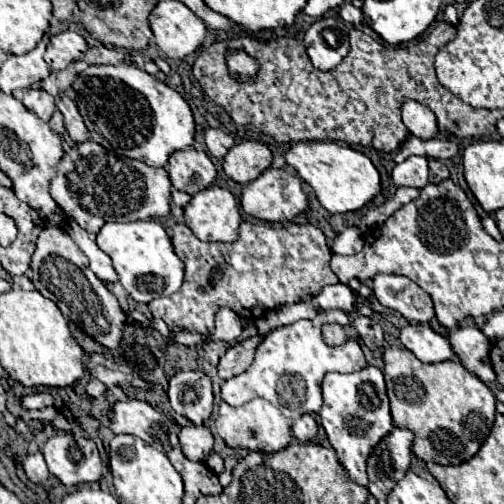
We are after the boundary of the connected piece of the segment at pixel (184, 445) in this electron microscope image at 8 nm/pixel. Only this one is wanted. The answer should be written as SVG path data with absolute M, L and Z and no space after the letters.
M189 426L181 428L179 444L183 454L193 462L205 462L209 452L213 450L213 434L205 426Z

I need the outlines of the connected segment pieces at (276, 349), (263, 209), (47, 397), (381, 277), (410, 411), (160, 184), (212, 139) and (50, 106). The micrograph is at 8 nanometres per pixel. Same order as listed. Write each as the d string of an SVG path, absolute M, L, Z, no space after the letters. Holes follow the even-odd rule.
M325 310L325 312L319 312L315 318L311 320L297 320L289 326L281 326L273 332L269 332L261 344L257 346L257 354L255 354L255 360L253 364L239 376L235 378L229 378L221 384L221 400L231 404L231 406L241 406L245 404L247 400L251 398L265 398L269 400L273 406L277 406L281 410L283 416L287 416L289 420L295 420L307 412L317 412L321 408L321 380L327 372L357 372L361 368L367 366L365 362L365 356L363 356L363 350L357 342L345 342L343 346L337 346L337 348L331 348L323 342L321 338L321 326L323 322L339 322L339 324L347 324L349 322L349 316L343 312L343 310Z
M267 168L259 178L251 180L241 190L241 206L245 214L265 220L265 222L285 222L293 220L297 214L301 214L307 208L307 196L301 190L301 180L287 170L279 168Z
M37 392L37 394L23 398L23 408L27 408L27 410L45 408L45 406L53 406L53 396L49 392Z
M377 274L373 278L373 294L377 300L401 312L407 320L417 320L417 322L431 322L435 312L433 312L433 302L427 292L423 292L415 282L411 282L407 276L387 276L387 274ZM413 298L425 298L425 306L417 308L413 304Z
M389 346L383 352L383 374L393 424L415 434L413 452L417 458L437 464L461 464L477 454L491 432L497 398L459 360L425 364L409 350Z
M87 140L73 146L59 162L57 176L51 180L51 196L83 230L97 234L103 222L133 222L167 216L171 180L163 168L151 168L131 158L117 158L103 146Z
M209 128L205 132L205 144L207 144L207 150L215 156L215 158L223 158L227 154L227 150L235 144L233 138L221 130L215 130L215 128Z
M25 90L25 94L21 96L21 102L23 102L23 106L27 110L35 112L45 122L51 118L51 114L55 110L53 98L47 92L43 92L43 90Z

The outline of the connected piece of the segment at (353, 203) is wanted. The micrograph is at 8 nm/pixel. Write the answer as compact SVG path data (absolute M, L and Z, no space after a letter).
M297 142L287 152L285 160L315 190L321 206L333 214L361 210L381 192L379 170L365 154L349 146L341 146L337 142Z

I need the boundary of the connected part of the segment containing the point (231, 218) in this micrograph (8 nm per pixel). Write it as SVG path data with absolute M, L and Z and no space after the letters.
M209 186L191 196L183 208L185 224L199 240L233 242L241 216L237 202L227 188Z

